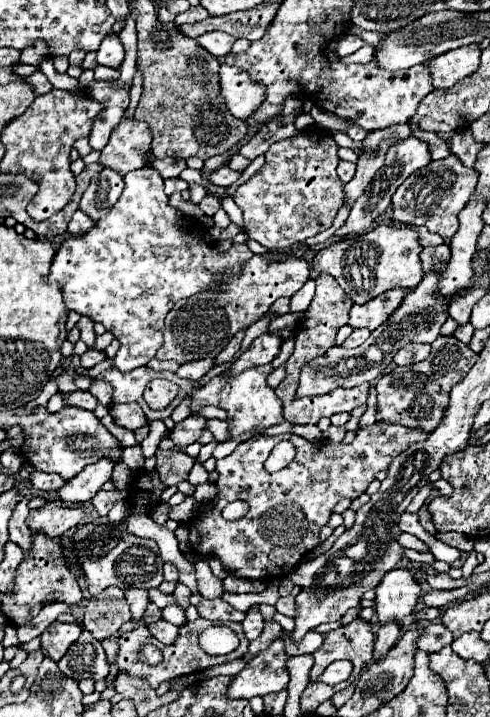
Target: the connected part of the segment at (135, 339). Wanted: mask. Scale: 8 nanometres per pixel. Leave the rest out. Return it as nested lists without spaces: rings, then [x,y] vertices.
[[[142,167],[142,169],[136,169],[136,171],[130,171],[124,175],[124,181],[126,181],[126,187],[124,187],[124,193],[122,197],[118,199],[118,203],[108,211],[106,217],[102,217],[86,235],[78,235],[78,237],[70,237],[66,239],[60,249],[56,251],[54,255],[54,261],[52,261],[52,267],[50,267],[50,279],[58,281],[60,287],[62,287],[62,293],[64,293],[64,303],[70,311],[76,311],[78,315],[84,315],[84,317],[92,317],[94,323],[102,323],[106,327],[106,331],[110,331],[118,341],[120,341],[120,349],[118,349],[118,355],[112,359],[114,361],[114,367],[118,367],[120,371],[132,371],[136,367],[142,367],[148,363],[148,359],[152,359],[156,355],[156,351],[162,347],[164,343],[164,317],[166,313],[172,309],[172,305],[180,299],[186,299],[190,295],[196,295],[200,291],[218,291],[218,285],[220,285],[220,275],[240,275],[242,271],[242,263],[246,263],[254,253],[248,249],[248,245],[232,245],[228,251],[210,251],[212,249],[212,237],[206,231],[202,231],[202,227],[198,227],[198,221],[192,219],[192,217],[186,217],[184,213],[180,213],[178,209],[170,207],[168,205],[168,195],[164,193],[164,179],[158,175],[156,169],[152,167]]]

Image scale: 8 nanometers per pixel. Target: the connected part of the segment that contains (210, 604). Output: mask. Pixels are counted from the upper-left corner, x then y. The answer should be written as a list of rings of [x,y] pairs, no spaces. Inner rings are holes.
[[[222,597],[218,599],[202,599],[198,605],[196,605],[200,617],[204,619],[210,619],[210,621],[244,621],[244,615],[242,611],[236,611],[232,605],[228,605]]]

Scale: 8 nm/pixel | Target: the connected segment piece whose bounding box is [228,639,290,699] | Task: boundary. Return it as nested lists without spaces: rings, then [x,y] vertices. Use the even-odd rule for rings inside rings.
[[[276,639],[266,651],[248,661],[240,675],[234,677],[232,685],[228,687],[228,697],[252,699],[256,695],[268,695],[286,689],[290,681],[286,661],[288,655],[284,651],[284,641]]]

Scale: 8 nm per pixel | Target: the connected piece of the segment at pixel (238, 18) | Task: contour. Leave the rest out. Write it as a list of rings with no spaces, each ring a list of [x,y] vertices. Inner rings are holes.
[[[266,1],[262,7],[254,7],[250,11],[238,11],[234,15],[222,15],[222,17],[206,17],[198,23],[182,25],[178,27],[184,35],[190,35],[192,39],[200,37],[208,31],[224,31],[232,37],[244,37],[248,41],[258,41],[266,27],[274,21],[274,15],[280,7],[280,1]]]

